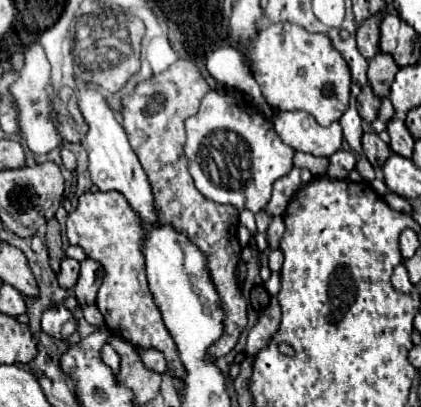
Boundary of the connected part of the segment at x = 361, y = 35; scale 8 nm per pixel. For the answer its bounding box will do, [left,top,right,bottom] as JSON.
[357,17,379,59]

